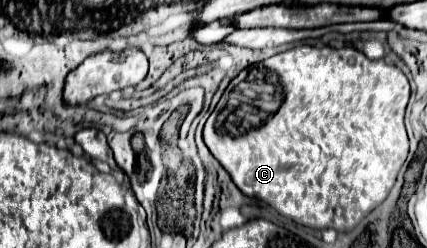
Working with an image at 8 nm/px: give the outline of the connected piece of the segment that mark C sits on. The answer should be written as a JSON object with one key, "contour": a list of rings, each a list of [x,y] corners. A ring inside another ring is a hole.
{"contour":[[[301,45],[265,59],[259,67],[251,65],[243,69],[225,89],[215,111],[209,115],[203,139],[215,159],[223,163],[233,183],[247,197],[271,205],[283,217],[305,227],[351,231],[385,201],[407,159],[409,139],[403,115],[409,93],[409,81],[403,71],[383,59],[371,61],[355,47],[317,49]],[[265,71],[275,71],[279,81],[263,83]],[[257,85],[261,91],[265,89],[271,99],[257,99]]]}

